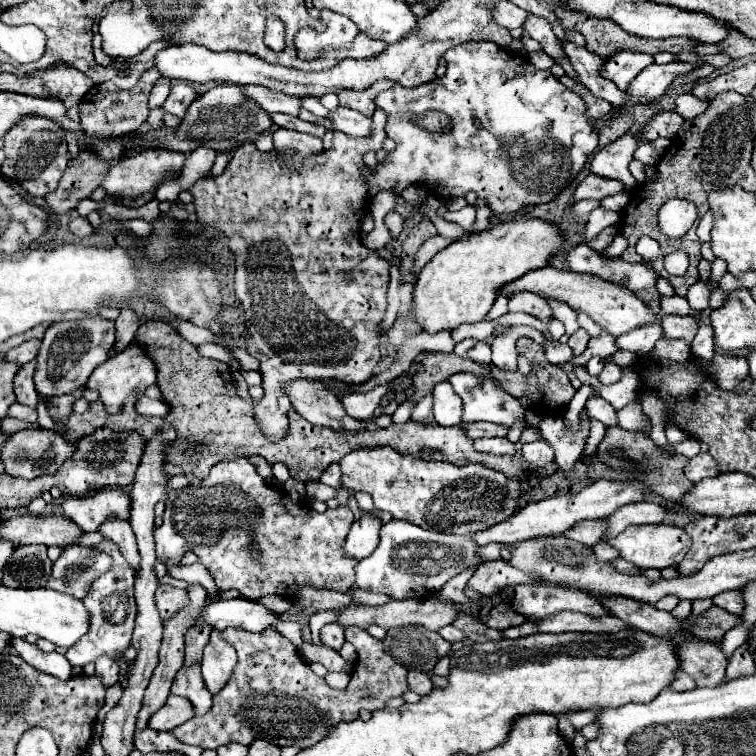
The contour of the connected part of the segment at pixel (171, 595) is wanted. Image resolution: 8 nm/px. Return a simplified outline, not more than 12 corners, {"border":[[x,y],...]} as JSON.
{"border":[[156,588],[156,608],[172,618],[186,604],[184,588]]}

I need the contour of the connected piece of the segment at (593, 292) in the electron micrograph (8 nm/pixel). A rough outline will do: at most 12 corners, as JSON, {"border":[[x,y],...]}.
{"border":[[526,272],[498,294],[566,302],[622,336],[660,320],[624,286],[600,276]]}

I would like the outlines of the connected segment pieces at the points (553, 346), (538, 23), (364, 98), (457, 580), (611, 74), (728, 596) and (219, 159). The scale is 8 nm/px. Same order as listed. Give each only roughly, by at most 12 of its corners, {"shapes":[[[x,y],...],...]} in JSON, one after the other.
{"shapes":[[[546,342],[544,352],[556,366],[574,358],[568,344]],[[528,14],[524,22],[544,52],[556,58],[566,74],[576,78],[562,46],[556,44],[556,34],[546,18]],[[392,80],[376,82],[368,90],[342,90],[340,106],[372,117],[376,94],[388,90]],[[464,570],[440,588],[440,594],[460,604],[476,604],[470,600],[464,586],[474,570]],[[616,52],[604,62],[604,78],[618,88],[654,62],[650,54]],[[740,590],[720,592],[712,602],[740,616],[744,608]],[[218,152],[212,174],[218,176],[232,160],[232,152]]]}

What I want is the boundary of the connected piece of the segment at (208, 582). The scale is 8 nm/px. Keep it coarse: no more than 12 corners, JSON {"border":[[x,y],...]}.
{"border":[[200,562],[170,568],[168,574],[186,584],[202,584],[210,598],[220,594],[214,578]]}

